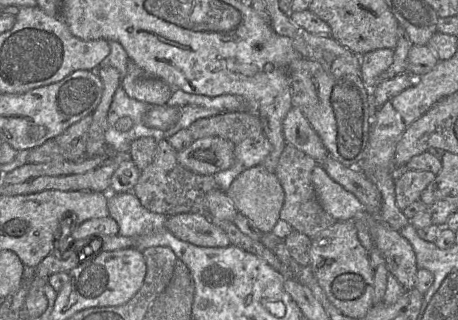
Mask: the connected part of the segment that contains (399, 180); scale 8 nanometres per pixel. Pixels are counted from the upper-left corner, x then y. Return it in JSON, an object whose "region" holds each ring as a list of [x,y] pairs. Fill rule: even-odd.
{"region":[[[404,168],[395,179],[395,200],[398,208],[403,210],[416,200],[435,179],[436,174],[430,171],[410,170]]]}

